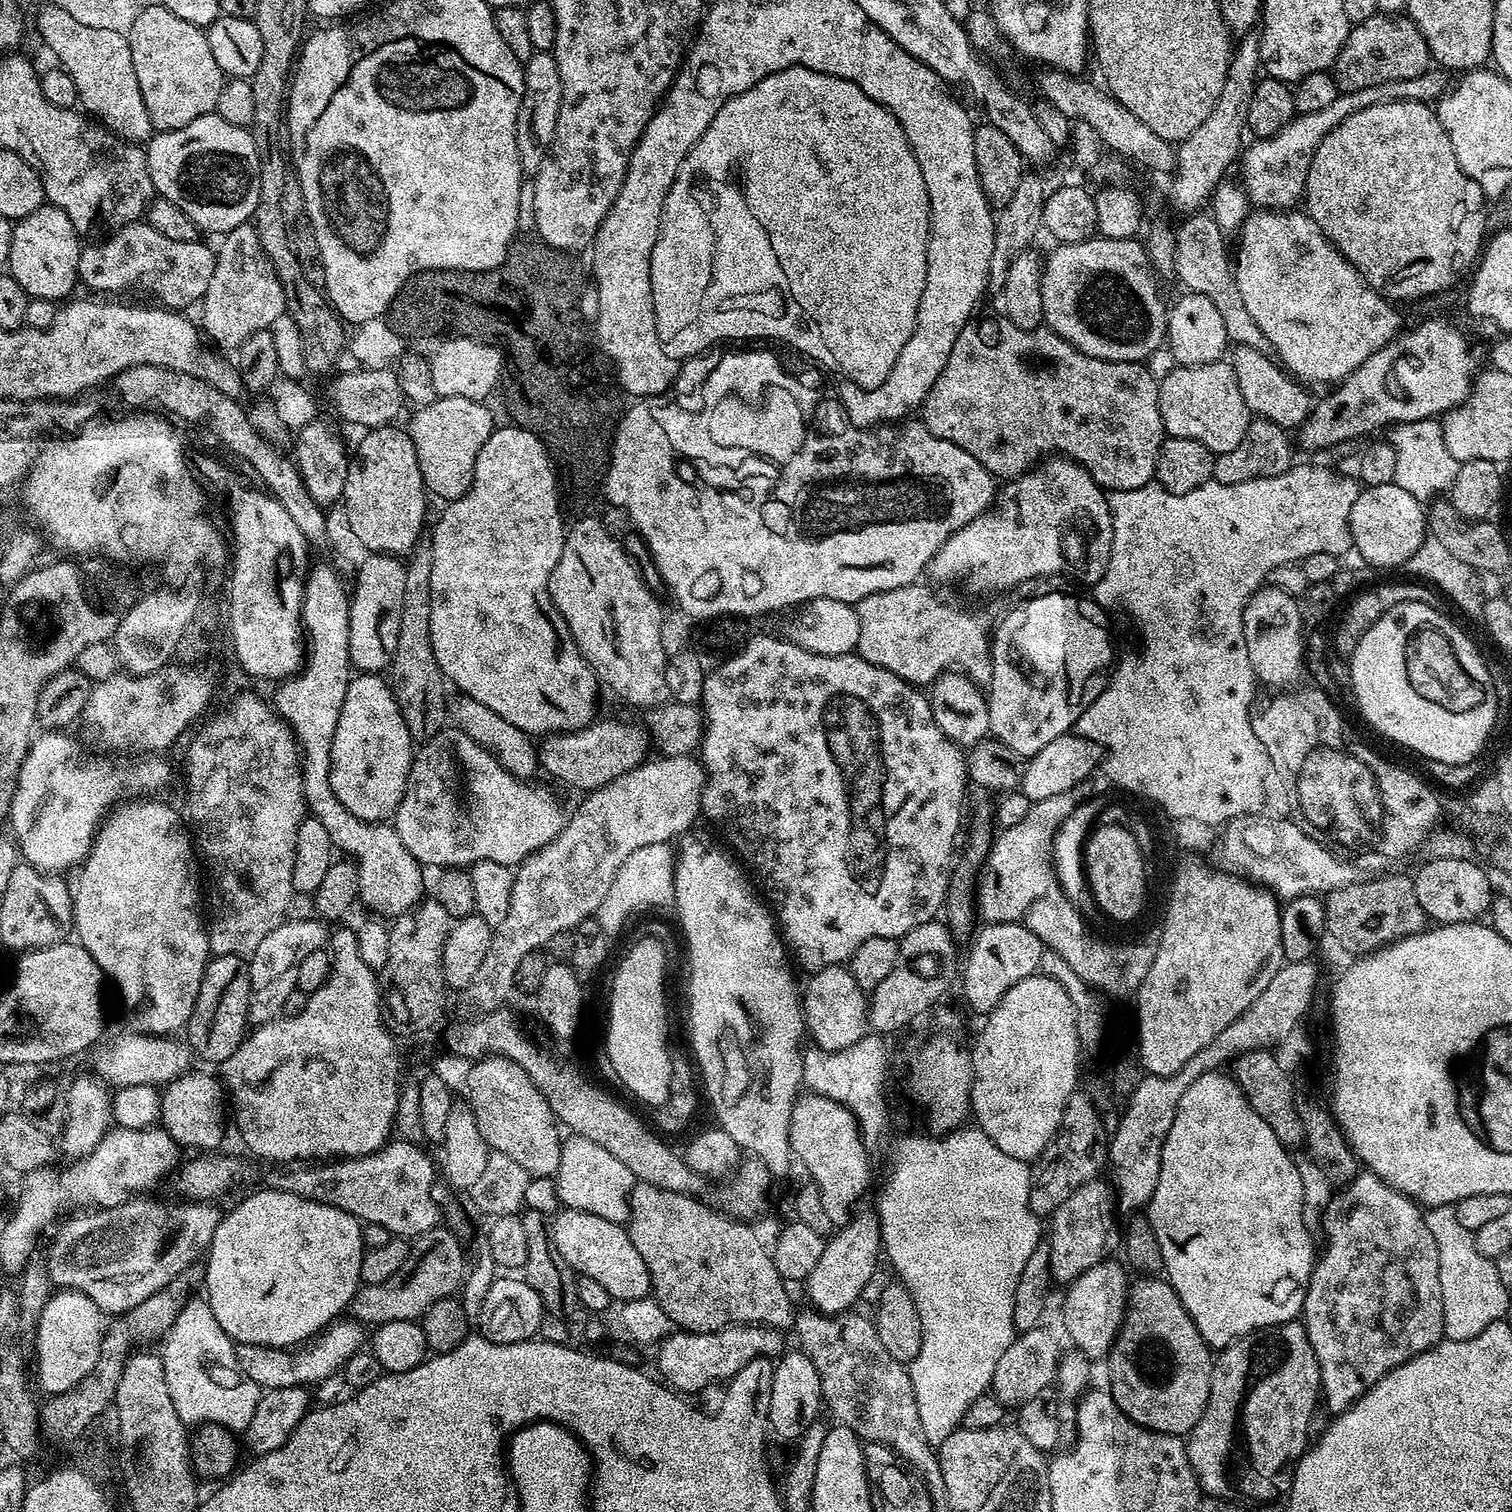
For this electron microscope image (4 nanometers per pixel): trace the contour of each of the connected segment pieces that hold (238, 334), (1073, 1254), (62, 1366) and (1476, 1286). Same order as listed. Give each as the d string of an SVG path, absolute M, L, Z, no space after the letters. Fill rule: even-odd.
M251 223L243 224L230 230L221 240L224 241L216 252L214 278L210 278L210 286L206 286L202 301L204 313L198 324L203 335L213 340L213 345L236 350L250 334L263 328L271 329L274 320L286 312L286 305L280 279L262 250L262 242L258 242L255 227Z
M1097 1178L1086 1182L1082 1186L1078 1186L1078 1190L1074 1190L1069 1198L1058 1206L1050 1218L1050 1238L1048 1245L1051 1250L1051 1274L1055 1283L1069 1284L1077 1280L1086 1270L1090 1270L1090 1266L1098 1266L1098 1262L1109 1259L1110 1252L1108 1248L1112 1248L1121 1243L1122 1232L1116 1229L1116 1220L1112 1216L1108 1216L1108 1212L1116 1212L1118 1205L1114 1195L1114 1188L1111 1183L1108 1184L1104 1178Z
M60 1290L45 1299L34 1345L36 1376L44 1394L57 1396L69 1392L94 1370L94 1362L98 1362L102 1350L105 1327L106 1314L86 1294Z
M1451 1207L1427 1209L1426 1219L1430 1234L1438 1242L1440 1254L1440 1281L1442 1282L1442 1310L1444 1334L1449 1340L1469 1340L1486 1326L1503 1321L1508 1312L1510 1290L1498 1278L1496 1262L1483 1256L1476 1245L1473 1232L1458 1222L1458 1214Z

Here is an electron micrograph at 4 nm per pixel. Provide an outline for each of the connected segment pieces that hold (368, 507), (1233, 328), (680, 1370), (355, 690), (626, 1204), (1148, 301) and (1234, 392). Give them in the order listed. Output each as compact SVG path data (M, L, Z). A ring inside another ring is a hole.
M400 426L369 428L348 465L342 505L349 516L355 543L372 554L397 558L411 553L424 528L429 497L419 469L418 456L409 433ZM428 499L428 500L427 500ZM424 528L424 529L423 529ZM404 552L404 553L403 553Z
M1188 214L1177 228L1174 228L1176 237L1176 271L1175 279L1180 279L1189 292L1202 294L1202 298L1210 298L1210 303L1222 314L1222 322L1226 322L1226 334L1233 345L1245 344L1259 352L1272 352L1272 344L1258 330L1258 322L1250 318L1246 306L1242 302L1242 294L1238 294L1234 264L1230 259L1229 249L1219 234L1218 226L1211 215Z
M736 1324L717 1332L673 1331L659 1341L656 1368L669 1380L677 1393L700 1392L715 1380L727 1382L750 1362L761 1358L776 1358L785 1351L785 1333L778 1328L759 1324ZM660 1348L660 1349L659 1349Z
M359 673L348 681L346 698L342 702L342 714L338 714L338 726L334 730L334 742L330 746L330 786L338 794L338 802L354 814L373 822L384 822L395 817L396 808L402 802L414 755L414 741L394 698L389 681L375 673Z
M572 1134L560 1145L560 1161L554 1177L556 1196L564 1208L582 1210L586 1214L598 1214L598 1218L606 1218L606 1222L624 1226L632 1213L631 1198L634 1177L606 1146L598 1146L598 1142L590 1142L590 1138Z
M1100 236L1077 244L1057 243L1043 261L1043 323L1082 354L1134 364L1165 347L1169 305L1164 304L1147 247L1138 241Z
M1215 360L1209 364L1198 366L1176 366L1173 372L1168 372L1159 381L1160 385L1160 409L1162 410L1162 422L1164 431L1169 437L1190 438L1194 442L1202 442L1214 454L1229 452L1246 438L1248 425L1254 417L1242 398L1242 390L1238 390L1238 378L1234 378L1234 370L1231 363L1224 360Z

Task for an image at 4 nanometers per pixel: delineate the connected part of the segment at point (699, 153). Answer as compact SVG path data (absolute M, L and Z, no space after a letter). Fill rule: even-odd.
M794 67L778 70L762 82L750 86L748 92L731 96L714 114L714 122L702 134L702 138L688 152L682 162L678 174L672 183L673 189L680 188L680 203L677 208L665 209L662 216L666 224L676 224L680 214L688 214L688 248L704 250L704 268L708 264L716 264L718 252L716 244L712 244L712 196L720 196L720 200L733 200L744 196L744 188L756 216L764 221L779 246L778 258L784 264L786 275L792 281L792 293L802 308L808 308L816 320L820 320L820 328L824 328L824 340L828 340L828 348L836 352L836 360L844 364L844 378L853 380L857 388L877 388L890 378L890 370L894 370L894 362L898 362L898 354L902 354L902 346L910 342L910 334L916 329L918 306L922 298L922 290L926 286L926 266L928 265L928 195L926 181L922 179L922 170L918 166L918 158L914 158L910 142L898 122L898 118L888 108L883 108L874 98L870 98L863 90L846 78L831 76L818 70Z

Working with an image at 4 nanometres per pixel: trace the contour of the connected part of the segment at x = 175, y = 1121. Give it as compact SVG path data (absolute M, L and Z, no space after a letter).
M189 1070L163 1085L160 1093L160 1124L176 1139L177 1144L196 1150L216 1150L224 1140L226 1089L215 1075Z

